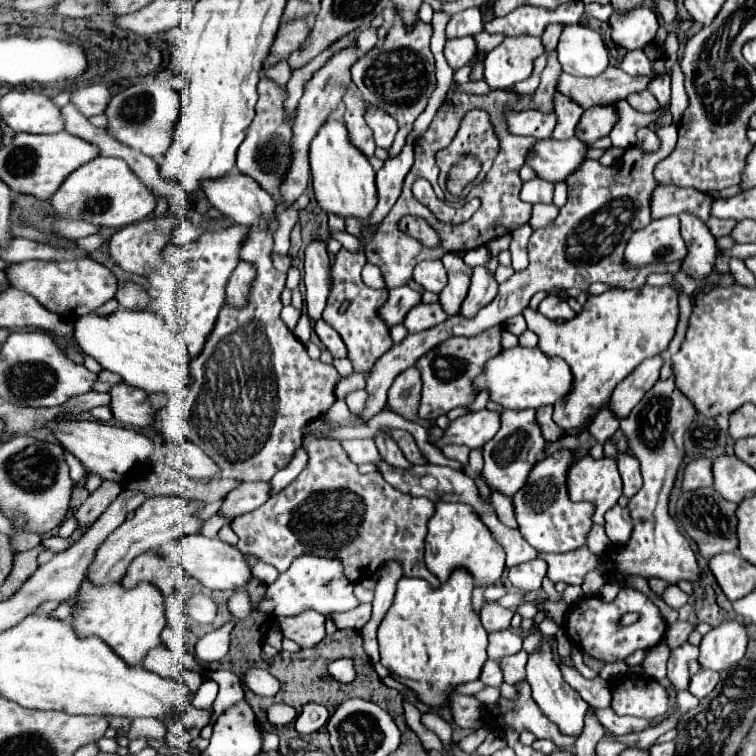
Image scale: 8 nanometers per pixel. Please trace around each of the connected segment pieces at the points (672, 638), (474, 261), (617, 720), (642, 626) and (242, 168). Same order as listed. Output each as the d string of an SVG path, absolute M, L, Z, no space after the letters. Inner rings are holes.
M674 621L668 625L668 631L666 631L666 645L668 649L676 649L680 643L688 643L688 637L690 633L696 629L696 625L688 623L688 621Z
M484 245L484 247L480 247L480 249L474 249L474 251L468 251L466 255L464 255L464 263L468 263L470 267L476 267L476 265L486 265L486 263L490 263L492 261L492 253L490 253L490 249Z
M611 707L606 709L595 709L596 716L600 719L602 727L610 731L612 735L626 735L626 733L636 733L648 729L652 723L650 721L640 721L638 717L618 717Z
M622 589L620 595L612 603L606 603L596 595L584 595L578 603L570 605L564 629L566 629L566 635L586 655L590 655L592 659L604 661L604 663L612 663L612 661L624 661L638 649L654 647L662 639L662 635L666 631L666 623L664 623L662 615L658 615L658 607L646 595L642 595L640 591L634 591L634 589ZM628 611L638 611L640 619L638 619L638 623L624 627L620 623L620 619Z
M260 79L258 83L258 103L256 103L256 117L252 125L246 129L246 137L242 145L238 147L236 155L236 169L244 175L250 175L260 183L262 189L266 189L270 195L278 195L278 183L284 175L286 167L290 165L290 123L284 123L284 109L282 101L286 99L286 93L282 93L272 81Z

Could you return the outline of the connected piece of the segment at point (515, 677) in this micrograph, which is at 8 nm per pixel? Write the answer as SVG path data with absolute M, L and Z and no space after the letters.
M520 651L516 655L510 655L510 657L500 659L500 667L504 671L504 681L506 683L520 685L520 681L526 681L526 677L524 677L526 659L528 659L528 653L526 651Z

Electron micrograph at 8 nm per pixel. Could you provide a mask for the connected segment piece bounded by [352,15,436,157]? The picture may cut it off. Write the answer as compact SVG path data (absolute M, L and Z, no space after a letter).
M396 15L394 27L388 31L384 45L366 53L352 67L352 81L360 89L364 101L374 103L376 107L382 107L398 123L396 139L394 139L392 147L388 149L390 157L396 157L400 153L400 149L404 147L414 119L424 111L424 107L432 95L432 87L436 85L434 57L430 53L430 37L432 37L430 25L418 21L412 31L406 31L402 27L400 17Z

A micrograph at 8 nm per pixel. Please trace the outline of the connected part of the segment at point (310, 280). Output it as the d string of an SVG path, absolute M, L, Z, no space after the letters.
M314 239L304 251L304 283L306 283L306 313L312 321L322 317L328 297L330 259L324 239Z

